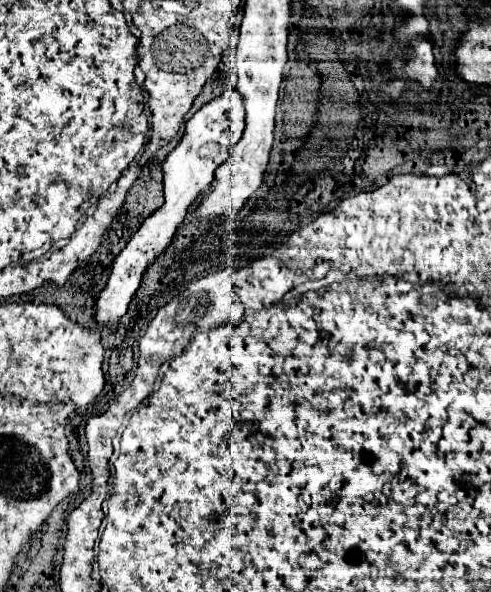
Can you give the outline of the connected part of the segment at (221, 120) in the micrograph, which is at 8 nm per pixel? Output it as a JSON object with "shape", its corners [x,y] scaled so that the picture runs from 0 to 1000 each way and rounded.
{"shape":[[[479,139],[462,142],[462,149],[450,155],[450,162],[434,166],[430,172],[422,172],[413,182],[405,182],[393,193],[393,199],[381,206],[381,223],[377,223],[373,236],[360,243],[360,250],[340,264],[340,270],[332,277],[336,345],[287,378],[279,395],[263,405],[263,412],[234,436],[222,476],[198,503],[193,544],[238,547],[242,537],[259,527],[259,517],[287,480],[287,466],[295,463],[303,446],[312,446],[336,426],[336,419],[348,412],[360,382],[381,365],[381,351],[434,307],[438,284],[466,267],[470,250],[491,236],[495,216],[499,216],[495,166],[491,166]]]}

